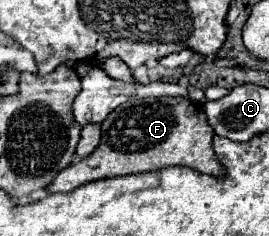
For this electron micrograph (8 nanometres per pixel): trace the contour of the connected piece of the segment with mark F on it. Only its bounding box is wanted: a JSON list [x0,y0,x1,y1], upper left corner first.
[46,96,222,194]

